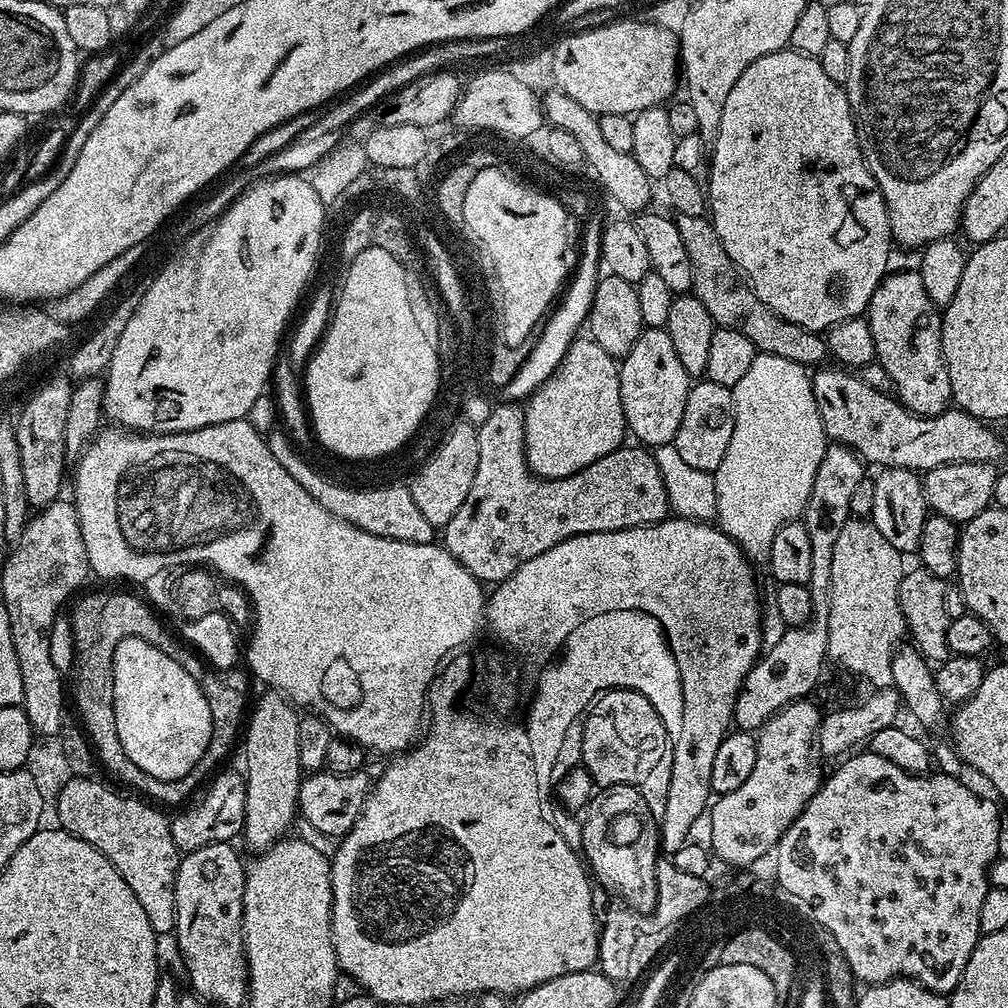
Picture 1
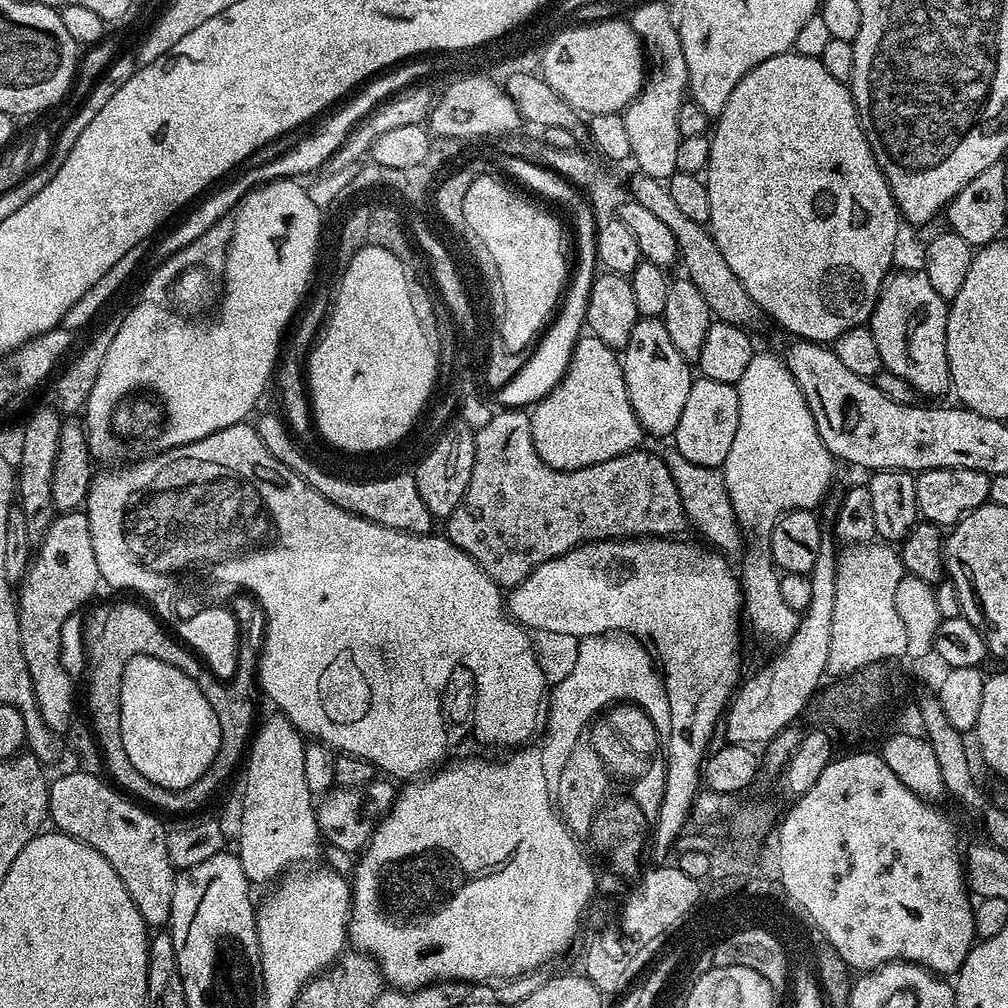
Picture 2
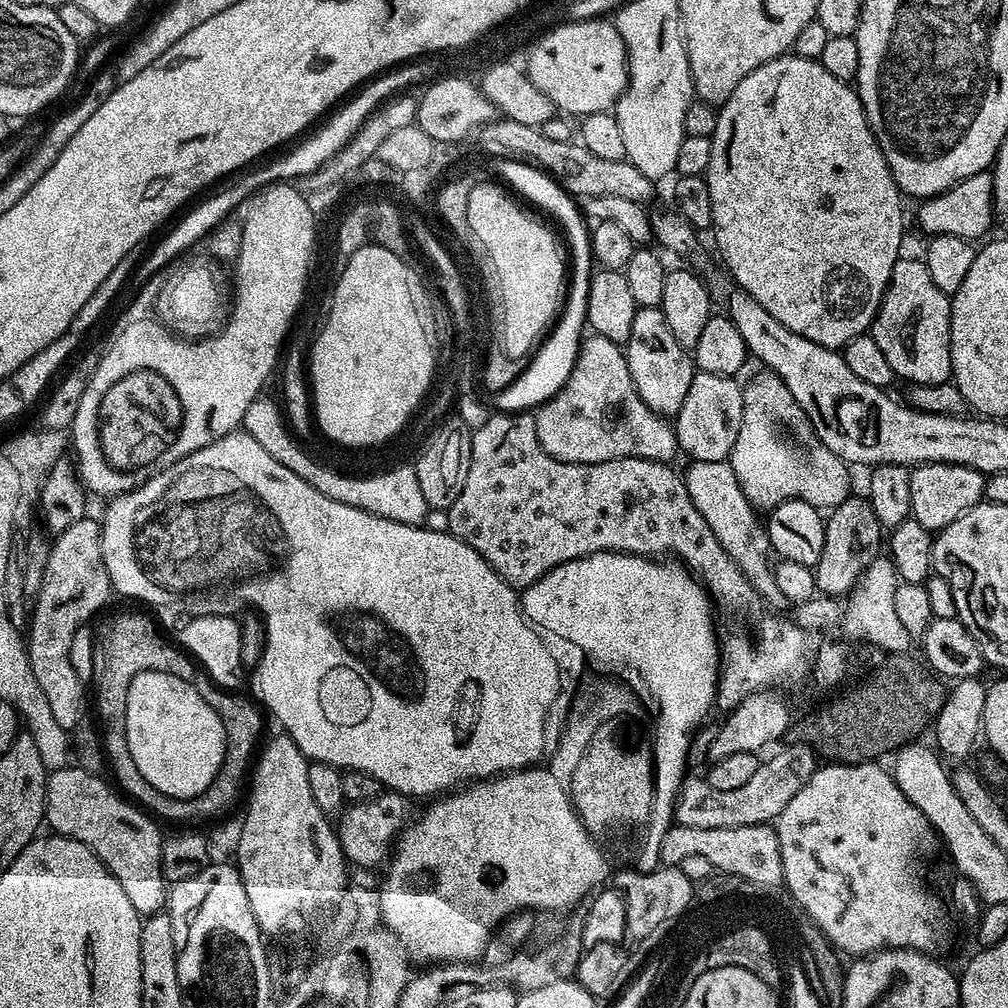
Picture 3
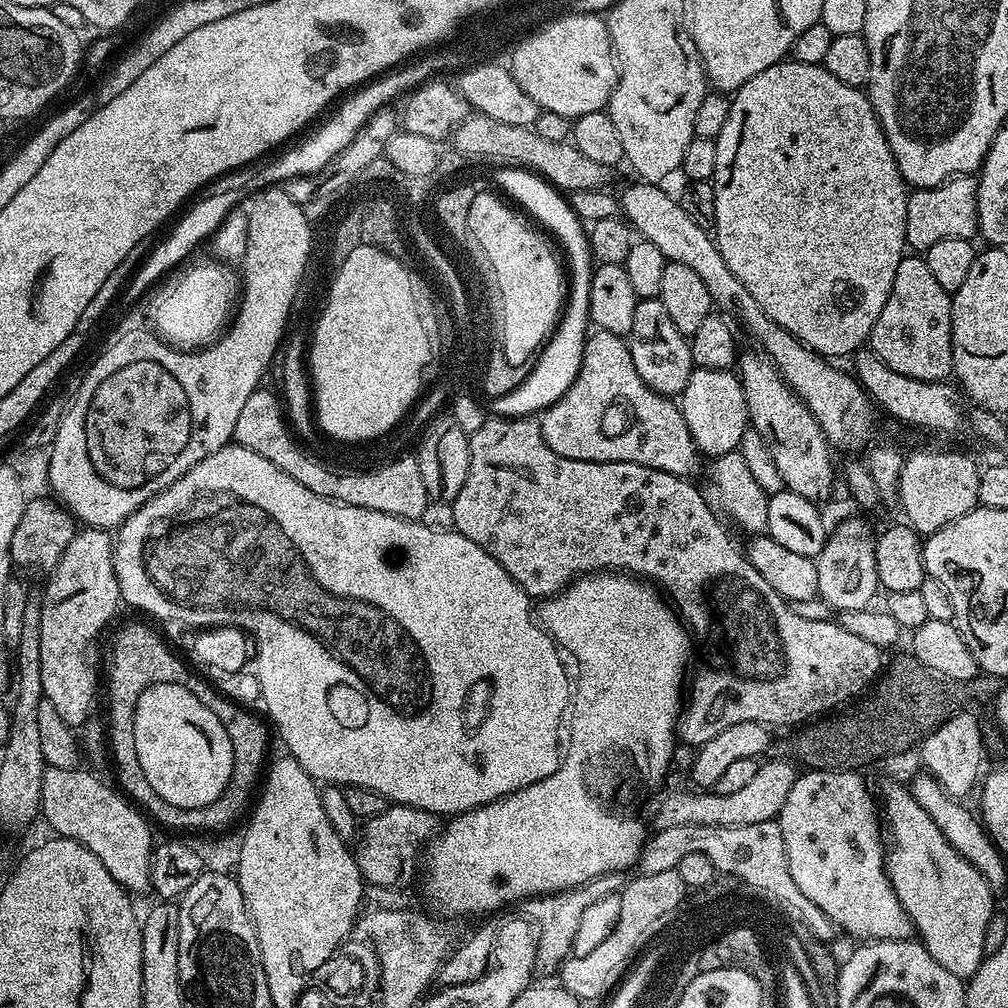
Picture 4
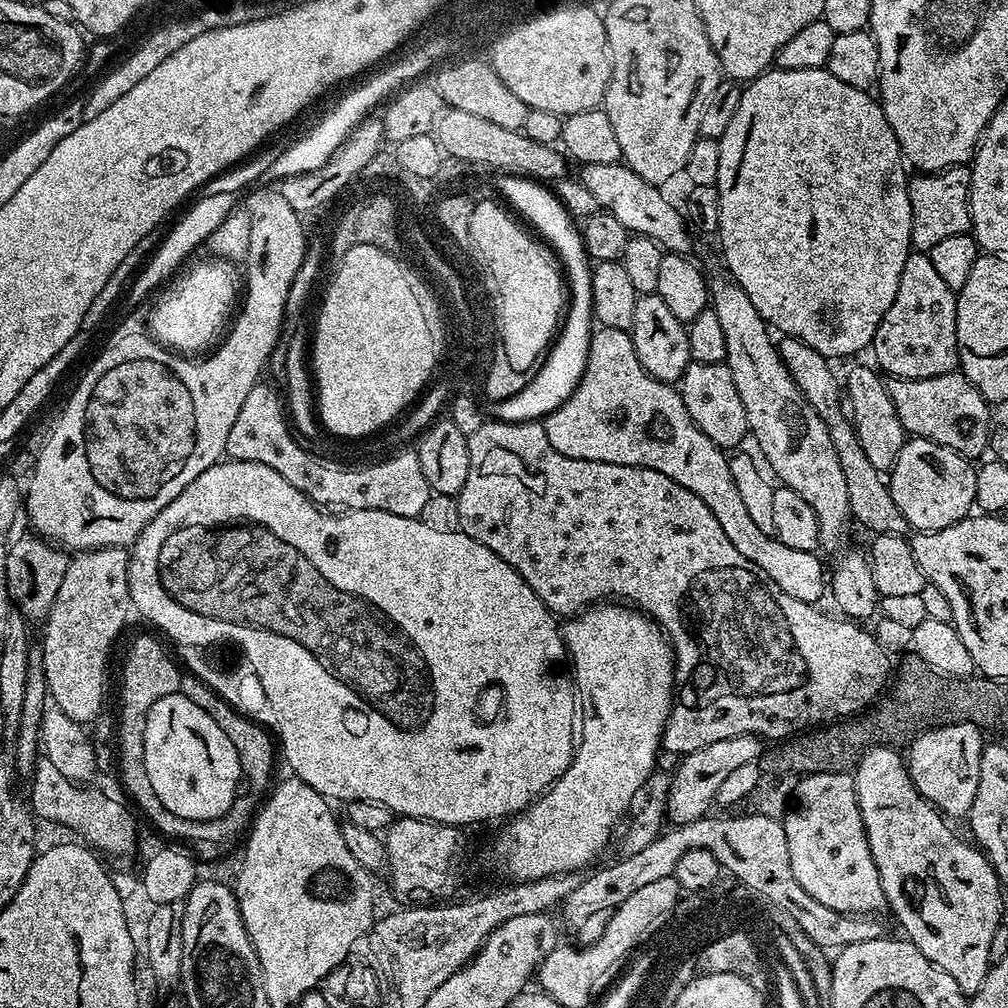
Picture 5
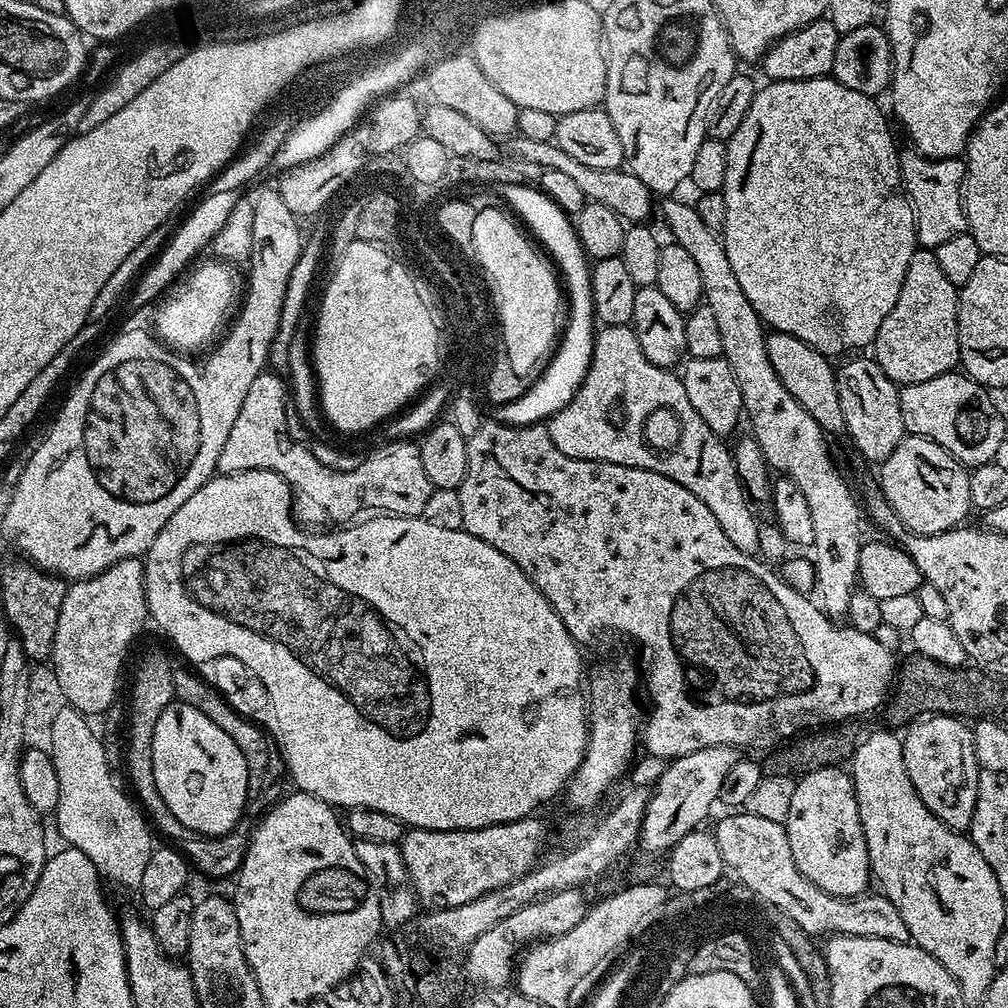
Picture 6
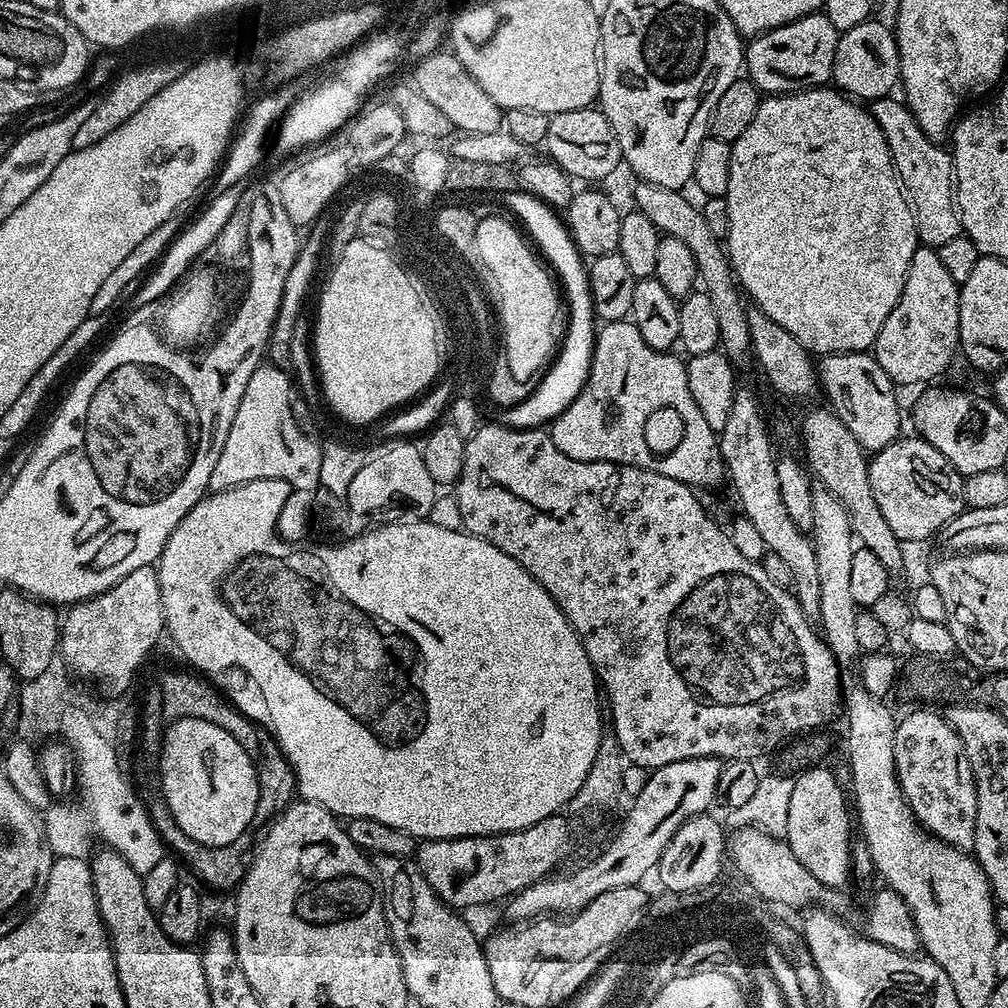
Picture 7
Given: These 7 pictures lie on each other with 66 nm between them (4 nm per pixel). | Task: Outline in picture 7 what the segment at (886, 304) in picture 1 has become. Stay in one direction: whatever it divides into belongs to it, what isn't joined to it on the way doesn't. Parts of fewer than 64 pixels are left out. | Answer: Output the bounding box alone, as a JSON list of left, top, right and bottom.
[874,246,960,385]

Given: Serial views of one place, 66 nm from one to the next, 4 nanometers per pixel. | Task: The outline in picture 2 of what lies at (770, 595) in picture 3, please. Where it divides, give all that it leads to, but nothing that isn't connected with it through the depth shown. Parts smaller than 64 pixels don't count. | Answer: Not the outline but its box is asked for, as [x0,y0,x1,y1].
[663,450,746,554]

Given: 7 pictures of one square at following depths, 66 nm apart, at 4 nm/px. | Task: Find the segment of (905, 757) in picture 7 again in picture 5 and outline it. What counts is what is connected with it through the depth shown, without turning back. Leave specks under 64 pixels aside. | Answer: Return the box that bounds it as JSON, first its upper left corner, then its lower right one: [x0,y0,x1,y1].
[906,724,986,817]

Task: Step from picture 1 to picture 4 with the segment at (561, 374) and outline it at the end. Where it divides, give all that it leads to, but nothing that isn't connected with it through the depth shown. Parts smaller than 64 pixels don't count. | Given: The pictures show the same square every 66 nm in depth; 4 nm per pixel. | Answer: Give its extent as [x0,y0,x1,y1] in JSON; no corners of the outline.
[539,330,702,478]

